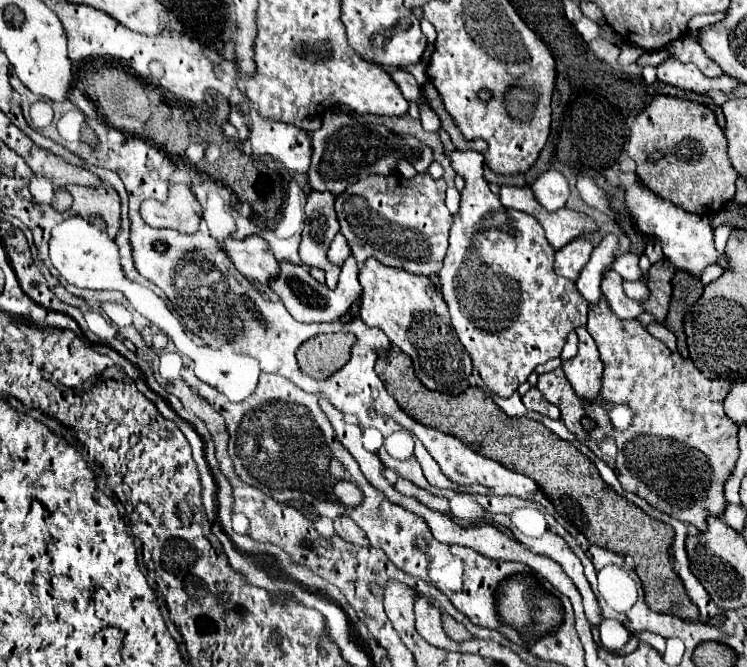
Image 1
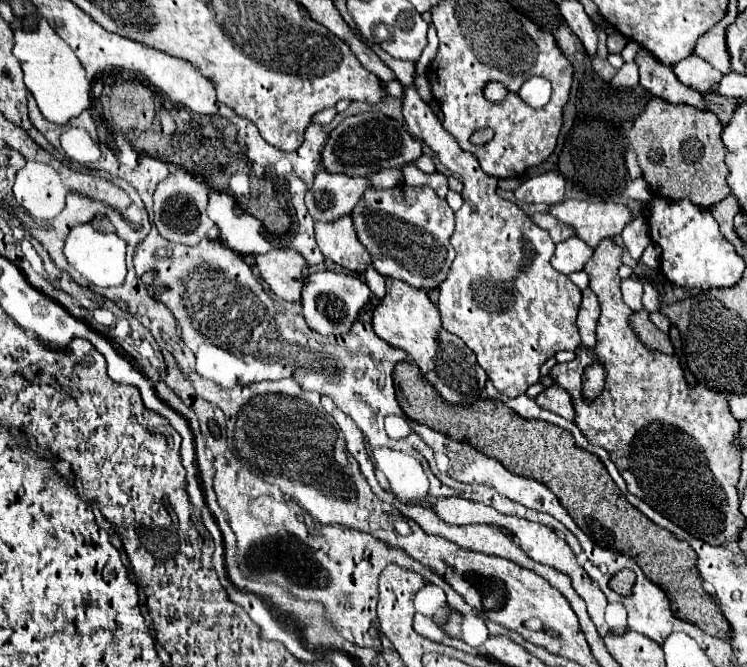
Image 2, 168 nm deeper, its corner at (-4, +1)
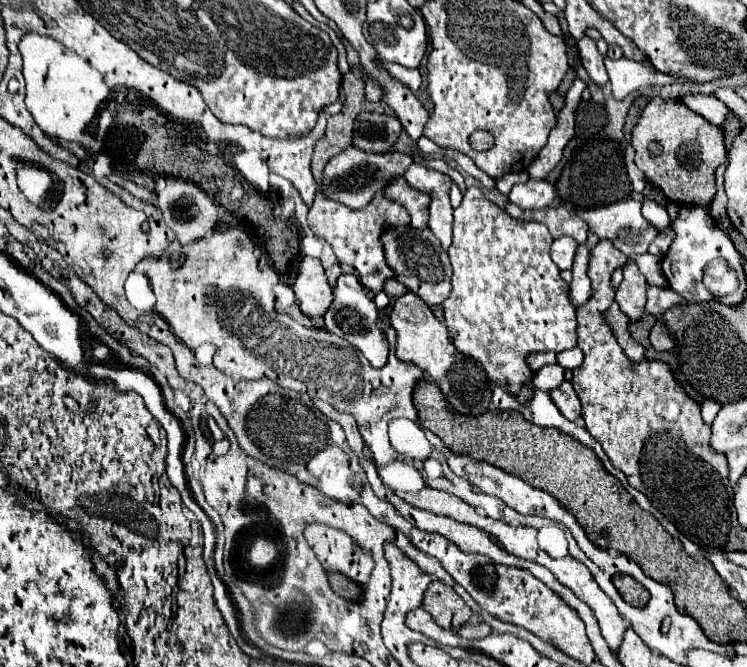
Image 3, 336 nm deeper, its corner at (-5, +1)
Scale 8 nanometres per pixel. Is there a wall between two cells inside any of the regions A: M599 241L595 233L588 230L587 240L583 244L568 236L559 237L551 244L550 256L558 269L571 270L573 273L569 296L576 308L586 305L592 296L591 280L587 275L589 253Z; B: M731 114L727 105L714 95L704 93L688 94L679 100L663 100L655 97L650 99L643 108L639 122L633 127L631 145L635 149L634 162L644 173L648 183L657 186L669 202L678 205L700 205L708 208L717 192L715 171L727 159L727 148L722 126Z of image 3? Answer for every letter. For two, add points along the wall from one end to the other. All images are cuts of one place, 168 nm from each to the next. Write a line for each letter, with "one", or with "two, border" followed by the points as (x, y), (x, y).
A: two, border (580, 244), (576, 248), (571, 269)
B: two, border (678, 100), (700, 114), (721, 127)

